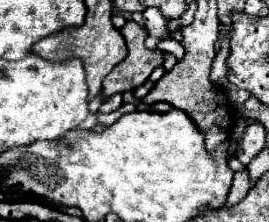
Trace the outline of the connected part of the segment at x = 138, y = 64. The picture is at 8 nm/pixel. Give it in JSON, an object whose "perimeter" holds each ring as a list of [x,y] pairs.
{"perimeter":[[[126,21],[126,25],[120,29],[126,47],[128,47],[128,57],[120,63],[120,67],[114,67],[112,75],[104,79],[104,89],[102,89],[102,99],[108,101],[116,93],[126,93],[134,91],[140,87],[150,73],[162,65],[162,53],[158,49],[150,51],[146,49],[146,31],[136,23],[136,21]]]}

